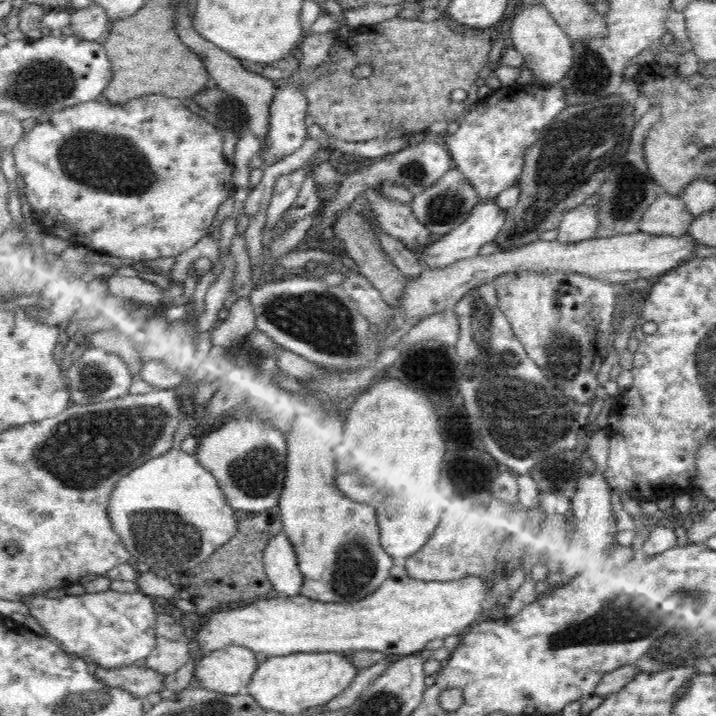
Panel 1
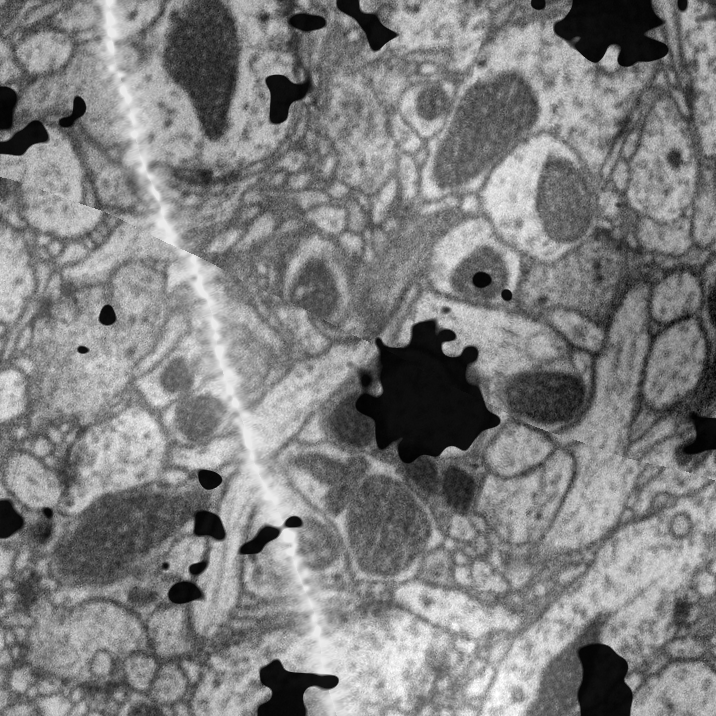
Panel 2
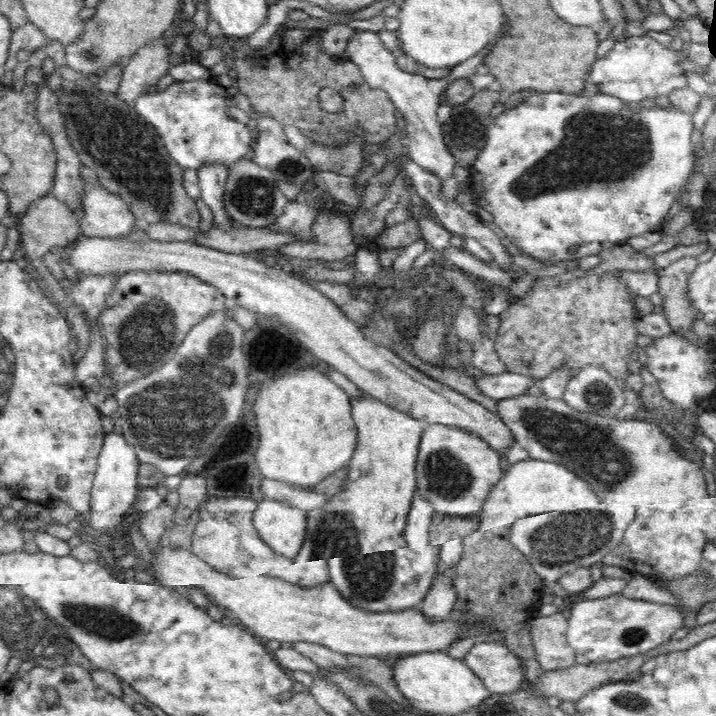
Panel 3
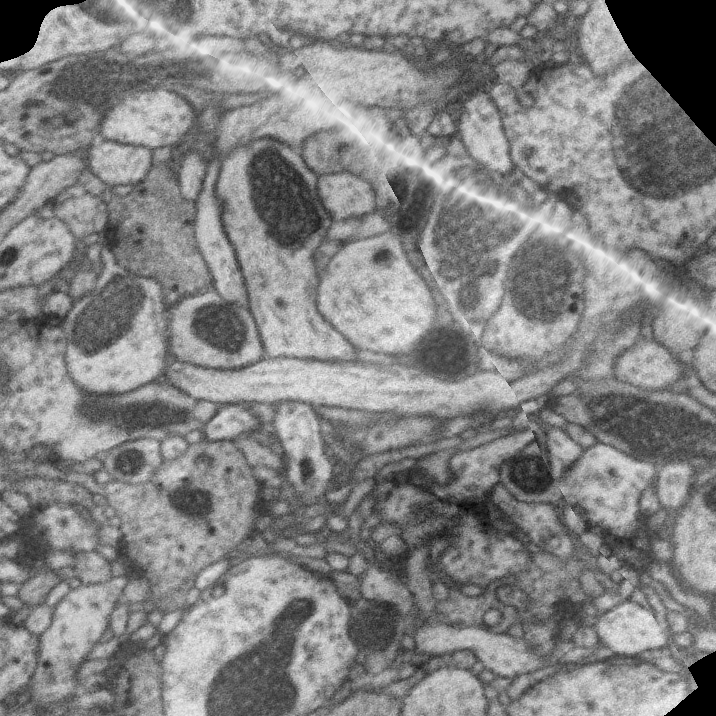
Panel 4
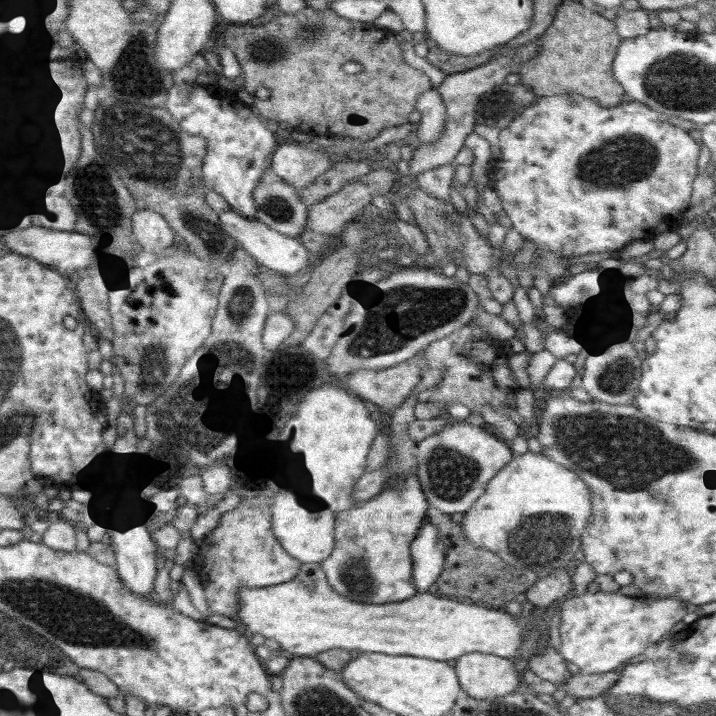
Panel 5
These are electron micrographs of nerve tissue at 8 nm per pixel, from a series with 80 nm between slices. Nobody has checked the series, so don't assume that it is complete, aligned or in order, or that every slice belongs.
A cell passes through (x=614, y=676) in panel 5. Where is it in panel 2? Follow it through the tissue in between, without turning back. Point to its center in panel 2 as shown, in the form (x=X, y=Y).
(x=707, y=221)

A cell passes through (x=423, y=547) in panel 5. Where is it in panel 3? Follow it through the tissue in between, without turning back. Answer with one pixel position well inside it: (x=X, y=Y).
(x=443, y=598)

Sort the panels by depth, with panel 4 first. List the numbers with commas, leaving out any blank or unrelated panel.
4, 3, 2, 1, 5

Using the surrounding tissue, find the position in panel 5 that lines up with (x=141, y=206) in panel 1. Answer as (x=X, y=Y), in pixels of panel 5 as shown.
(x=580, y=203)

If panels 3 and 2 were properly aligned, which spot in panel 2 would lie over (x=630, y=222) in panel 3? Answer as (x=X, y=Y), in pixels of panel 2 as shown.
(x=275, y=34)

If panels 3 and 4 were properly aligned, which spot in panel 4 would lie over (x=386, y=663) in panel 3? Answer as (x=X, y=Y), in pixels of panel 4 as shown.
(x=212, y=111)

